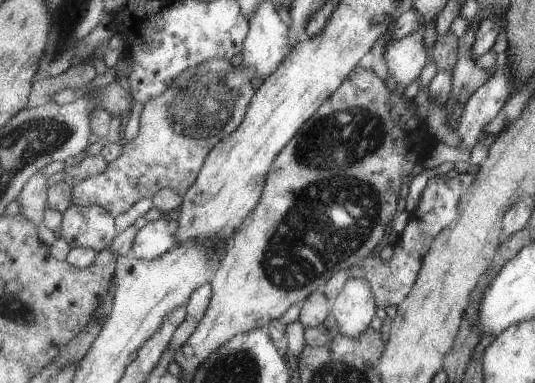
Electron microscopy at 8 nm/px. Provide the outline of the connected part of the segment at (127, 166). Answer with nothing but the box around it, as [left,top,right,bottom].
[72,61,256,215]

